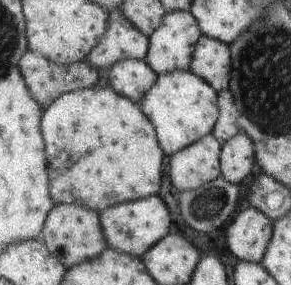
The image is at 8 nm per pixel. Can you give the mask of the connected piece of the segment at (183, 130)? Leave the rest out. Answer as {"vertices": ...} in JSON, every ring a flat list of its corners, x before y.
{"vertices":[[191,70,157,75,155,85,145,93,140,106,155,128,163,153,169,156,211,134,219,119,218,93]]}

